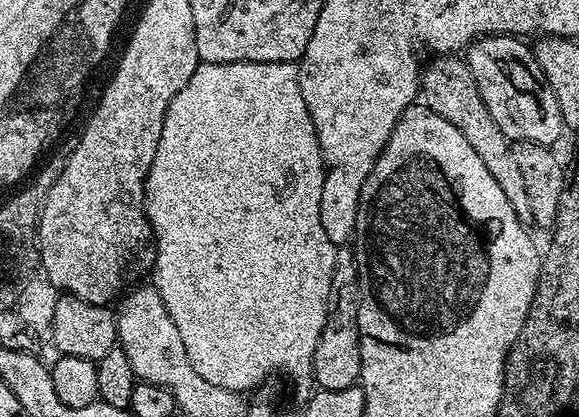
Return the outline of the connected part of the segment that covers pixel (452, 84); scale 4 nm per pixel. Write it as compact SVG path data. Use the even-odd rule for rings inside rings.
M454 54L439 55L433 57L432 60L427 68L425 65L420 76L420 96L423 105L460 129L468 144L472 145L476 154L480 156L480 160L483 160L484 166L488 168L492 178L503 189L504 196L512 204L517 218L523 225L531 225L533 223L532 208L528 206L528 192L525 191L524 176L517 167L512 144L501 132L496 120L493 120L488 106L484 104L470 66L461 57Z

